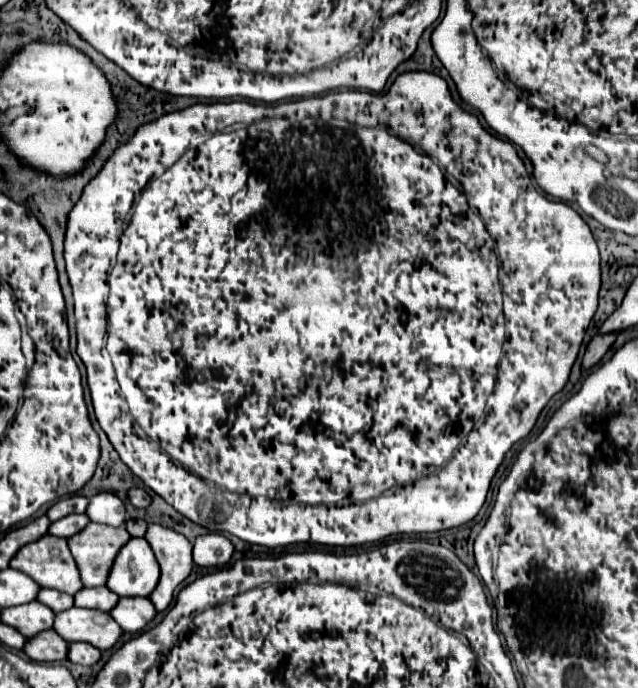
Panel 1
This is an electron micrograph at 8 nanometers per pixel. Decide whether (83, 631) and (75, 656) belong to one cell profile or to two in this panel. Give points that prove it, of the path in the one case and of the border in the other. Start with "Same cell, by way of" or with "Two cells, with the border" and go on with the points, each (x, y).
Two cells, with the border (70, 644), (76, 642), (90, 643), (91, 645), (97, 647), (97, 649), (100, 649), (102, 652)

